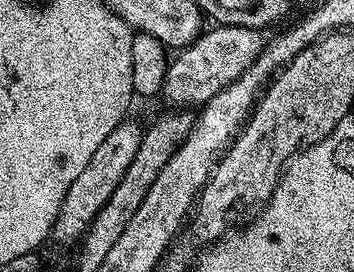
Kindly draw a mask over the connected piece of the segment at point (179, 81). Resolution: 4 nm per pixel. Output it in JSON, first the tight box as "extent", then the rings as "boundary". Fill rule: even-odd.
{"extent":[161,25,265,108],"boundary":[[[212,25],[204,29],[198,40],[182,47],[179,54],[170,59],[167,75],[163,81],[161,98],[168,102],[171,108],[202,107],[217,92],[224,90],[237,76],[245,73],[261,56],[265,45],[264,31],[240,26]]]}

